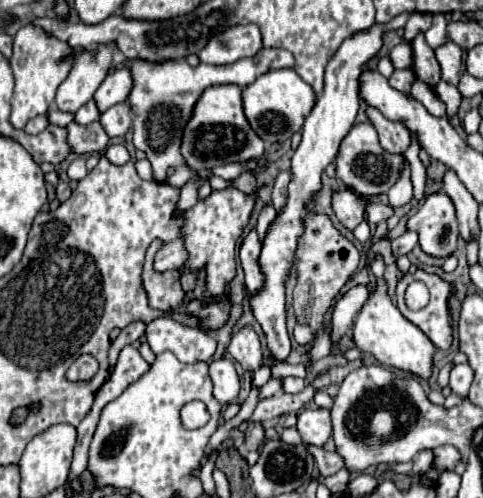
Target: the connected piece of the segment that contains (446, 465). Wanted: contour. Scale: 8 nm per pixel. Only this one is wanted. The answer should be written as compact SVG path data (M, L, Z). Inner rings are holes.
M444 444L434 450L434 460L442 470L454 470L454 466L460 462L460 452L458 448L452 448L450 444Z

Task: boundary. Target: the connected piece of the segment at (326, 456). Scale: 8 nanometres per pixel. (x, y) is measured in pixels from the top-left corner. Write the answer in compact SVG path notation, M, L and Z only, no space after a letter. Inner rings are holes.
M310 446L310 454L316 458L316 464L318 464L322 476L332 476L344 468L344 462L336 452L326 452L324 448Z

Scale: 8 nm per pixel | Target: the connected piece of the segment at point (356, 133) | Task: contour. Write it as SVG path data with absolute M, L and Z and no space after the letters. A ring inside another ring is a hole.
M370 122L356 124L348 136L340 144L340 152L336 156L336 174L338 180L352 192L370 198L386 194L400 178L400 172L404 168L404 154L390 154L380 148L378 134Z

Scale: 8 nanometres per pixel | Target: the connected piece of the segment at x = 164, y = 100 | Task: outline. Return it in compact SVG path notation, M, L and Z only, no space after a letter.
M262 48L256 56L238 60L228 66L210 66L202 62L198 66L190 66L186 60L164 60L164 64L156 64L142 58L132 58L114 64L112 70L128 68L132 74L132 90L128 94L128 104L134 114L134 146L142 150L150 160L156 180L166 180L166 170L174 168L178 172L178 186L184 186L190 178L190 168L188 164L184 164L184 156L180 156L180 136L184 132L184 124L188 124L188 116L192 116L192 108L196 106L200 92L218 84L236 84L244 88L270 70L292 66L294 56L288 50Z

